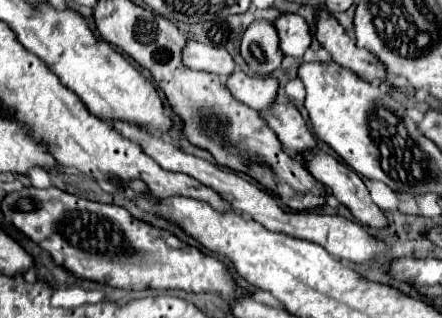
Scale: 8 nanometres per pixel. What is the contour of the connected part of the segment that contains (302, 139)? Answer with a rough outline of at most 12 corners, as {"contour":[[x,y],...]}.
{"contour":[[275,101],[259,115],[289,155],[315,149],[295,105]]}

